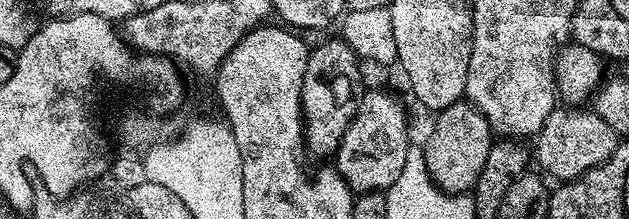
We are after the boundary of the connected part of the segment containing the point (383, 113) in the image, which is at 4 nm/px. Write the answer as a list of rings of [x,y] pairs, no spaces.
[[[368,88],[361,96],[357,114],[336,150],[334,169],[356,194],[365,194],[371,190],[386,191],[401,175],[409,147],[408,114],[403,104],[384,90]]]

